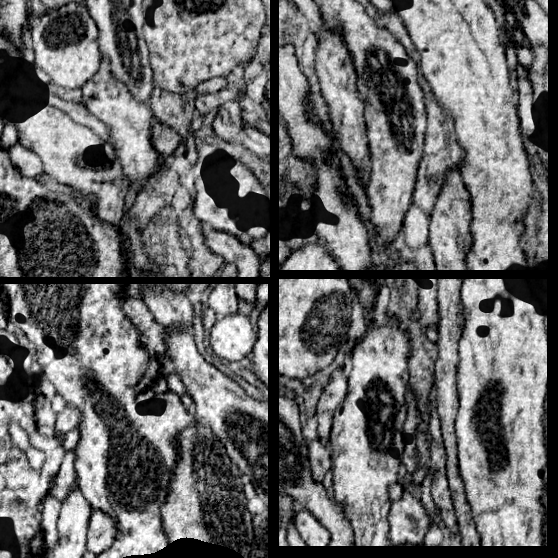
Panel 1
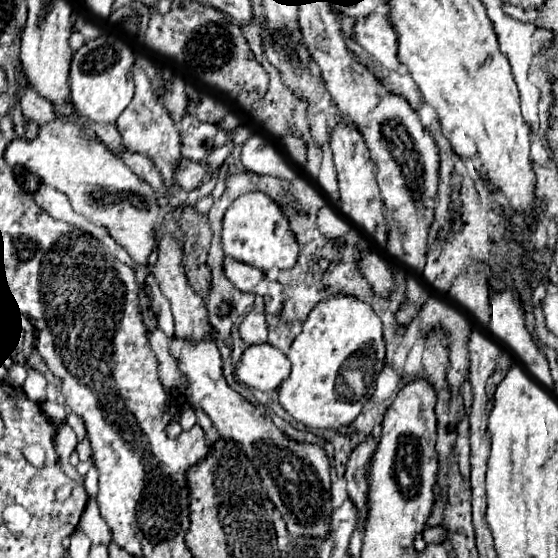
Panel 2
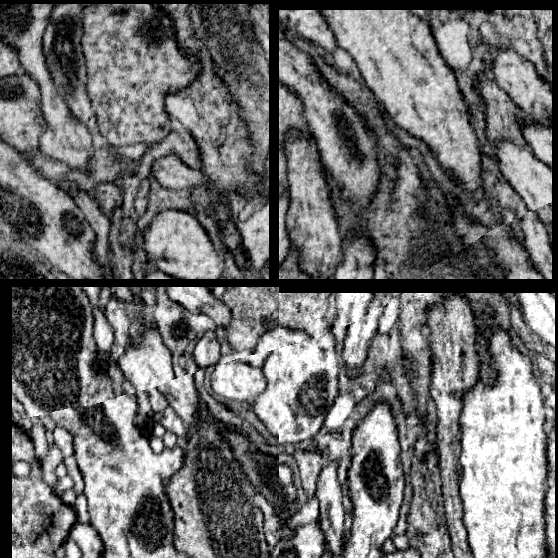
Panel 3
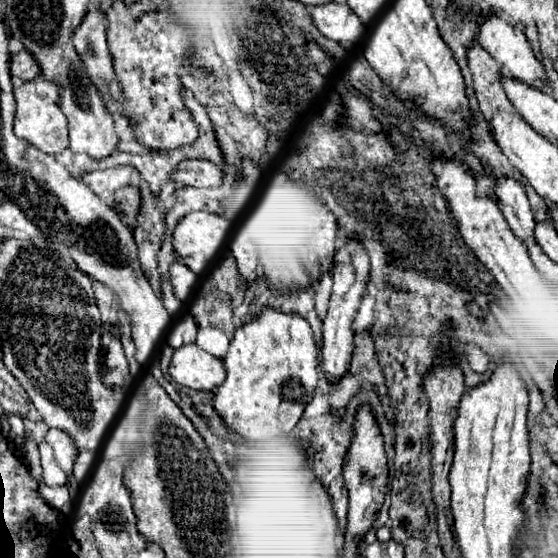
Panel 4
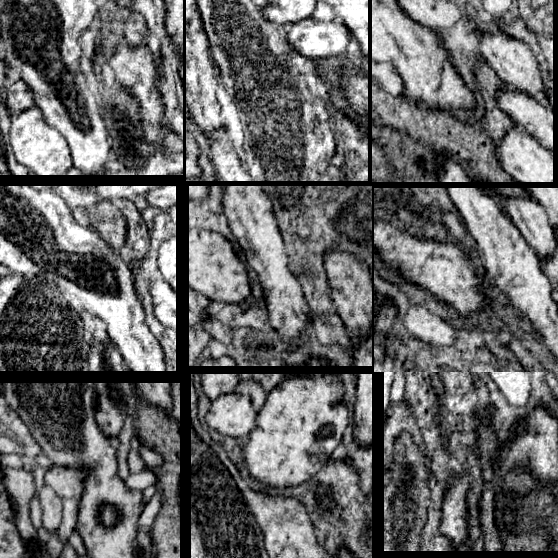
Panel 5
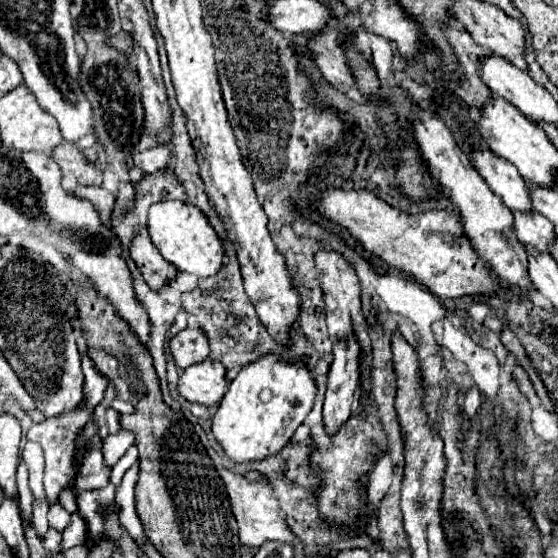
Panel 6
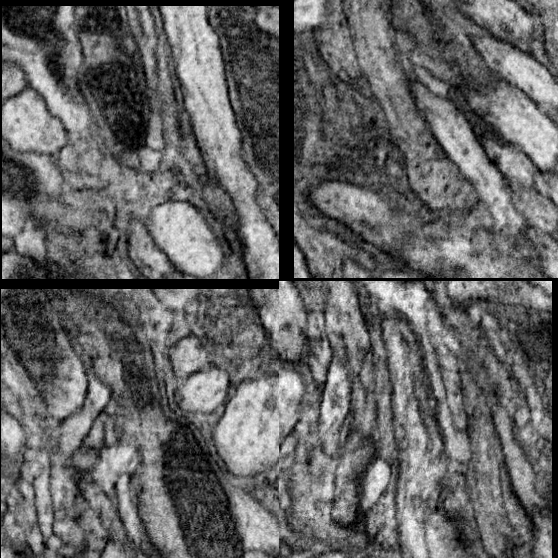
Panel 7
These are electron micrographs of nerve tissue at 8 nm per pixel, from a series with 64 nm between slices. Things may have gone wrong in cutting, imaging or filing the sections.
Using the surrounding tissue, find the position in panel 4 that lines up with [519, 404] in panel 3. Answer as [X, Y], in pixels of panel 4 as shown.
[507, 392]

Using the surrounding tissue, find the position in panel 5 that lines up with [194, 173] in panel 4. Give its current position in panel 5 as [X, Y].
[196, 192]

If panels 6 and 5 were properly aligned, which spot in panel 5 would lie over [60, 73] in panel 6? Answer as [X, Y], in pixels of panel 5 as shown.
[69, 99]

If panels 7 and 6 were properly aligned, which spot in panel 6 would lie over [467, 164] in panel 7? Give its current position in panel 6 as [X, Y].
[448, 169]

